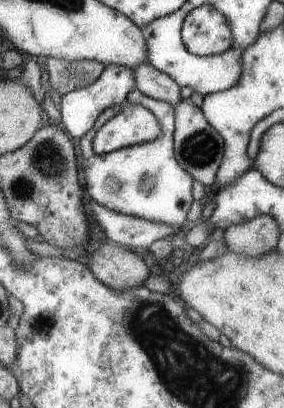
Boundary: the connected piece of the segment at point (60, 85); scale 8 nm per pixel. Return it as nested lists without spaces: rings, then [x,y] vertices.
[[[54,57],[46,60],[49,84],[61,96],[93,83],[106,67],[98,61],[67,61]]]

